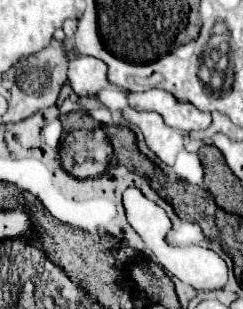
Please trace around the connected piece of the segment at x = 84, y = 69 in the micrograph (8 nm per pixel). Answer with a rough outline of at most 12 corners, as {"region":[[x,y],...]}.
{"region":[[73,57],[67,79],[77,95],[117,89],[107,65],[95,57]]}

